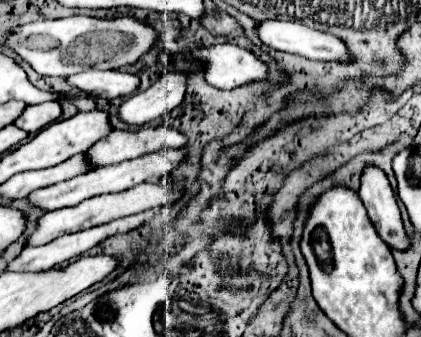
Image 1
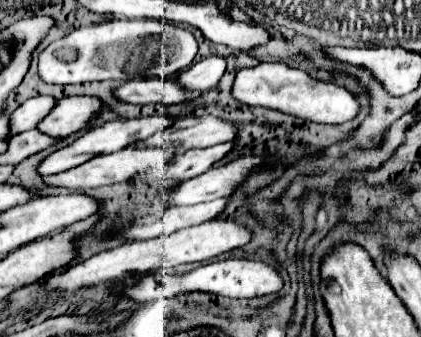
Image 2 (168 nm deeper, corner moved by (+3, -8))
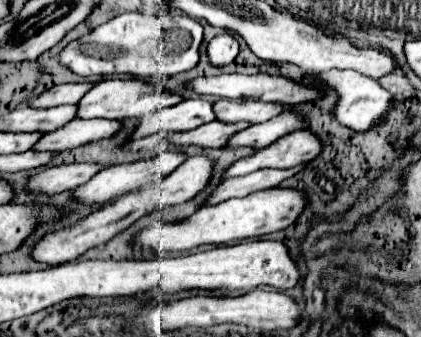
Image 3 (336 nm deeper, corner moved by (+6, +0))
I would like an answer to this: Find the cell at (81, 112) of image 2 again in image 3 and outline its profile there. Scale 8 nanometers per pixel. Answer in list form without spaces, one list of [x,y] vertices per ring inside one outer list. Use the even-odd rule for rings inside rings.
[[[100,80],[96,82],[78,102],[76,118],[90,120],[90,118],[108,118],[108,120],[120,120],[120,118],[140,118],[150,112],[156,112],[158,108],[174,106],[182,98],[170,92],[164,92],[152,84],[140,82],[140,80]]]

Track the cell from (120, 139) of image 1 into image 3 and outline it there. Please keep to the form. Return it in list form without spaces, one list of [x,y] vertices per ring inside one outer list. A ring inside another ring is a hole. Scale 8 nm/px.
[[[222,98],[222,100],[216,100],[212,106],[214,106],[216,120],[220,120],[224,124],[238,124],[238,122],[258,124],[258,122],[266,122],[282,112],[280,104],[250,102],[250,100],[234,102],[234,100]]]

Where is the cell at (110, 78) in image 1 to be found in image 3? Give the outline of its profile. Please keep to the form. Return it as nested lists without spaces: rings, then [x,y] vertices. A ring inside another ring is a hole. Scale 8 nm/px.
[[[218,74],[218,76],[198,76],[194,80],[188,80],[182,84],[184,90],[190,90],[198,96],[218,96],[218,98],[230,98],[230,100],[262,100],[262,102],[306,102],[316,100],[324,92],[318,88],[306,88],[296,82],[290,82],[280,76],[270,74],[256,74],[256,76],[244,76],[244,74]]]

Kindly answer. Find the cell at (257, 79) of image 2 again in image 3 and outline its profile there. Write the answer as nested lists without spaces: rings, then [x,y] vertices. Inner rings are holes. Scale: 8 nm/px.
[[[328,70],[328,72],[312,74],[312,78],[318,80],[320,86],[330,88],[338,94],[338,102],[332,108],[332,114],[342,126],[352,128],[356,132],[366,132],[390,108],[392,94],[388,90],[384,90],[376,80],[370,80],[368,76],[364,76],[360,72],[354,72],[354,70]]]

